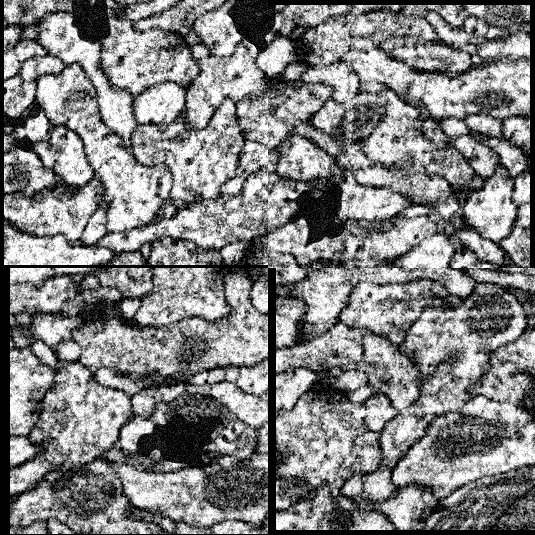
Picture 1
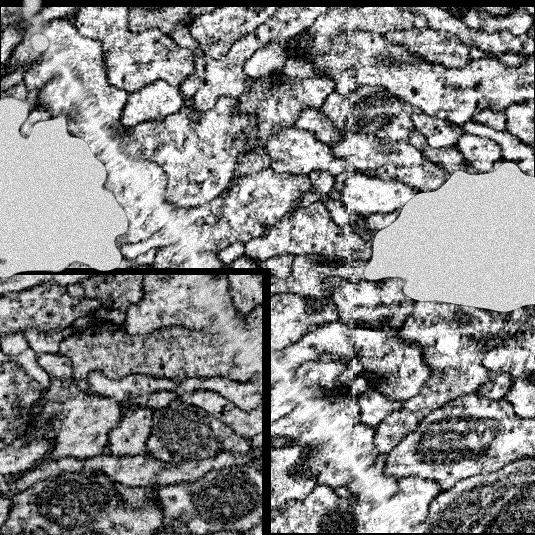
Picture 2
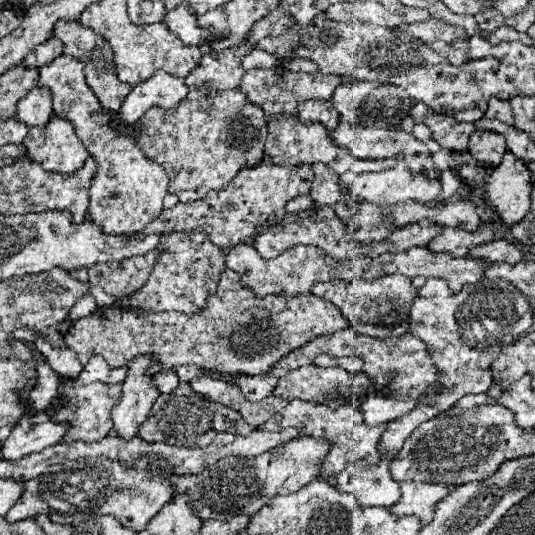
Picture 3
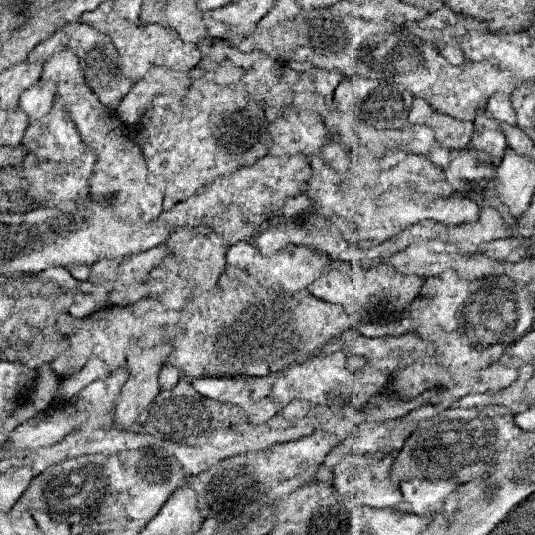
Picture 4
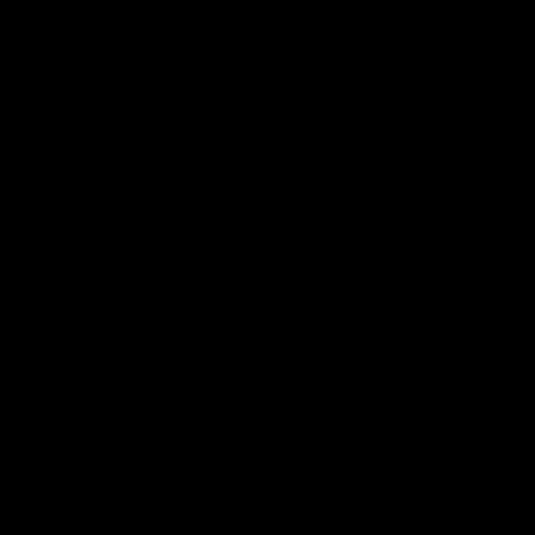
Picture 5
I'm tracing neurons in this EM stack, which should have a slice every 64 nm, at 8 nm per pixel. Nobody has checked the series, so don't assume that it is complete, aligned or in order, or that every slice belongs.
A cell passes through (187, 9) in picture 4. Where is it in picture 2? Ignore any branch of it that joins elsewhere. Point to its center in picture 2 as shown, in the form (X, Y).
(181, 36)

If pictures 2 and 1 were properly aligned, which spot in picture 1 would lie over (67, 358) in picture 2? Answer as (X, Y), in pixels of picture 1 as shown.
(80, 345)

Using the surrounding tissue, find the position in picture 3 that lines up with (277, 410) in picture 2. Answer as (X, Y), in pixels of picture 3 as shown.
(271, 408)

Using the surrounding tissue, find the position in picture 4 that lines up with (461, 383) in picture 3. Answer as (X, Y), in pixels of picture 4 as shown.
(461, 383)

